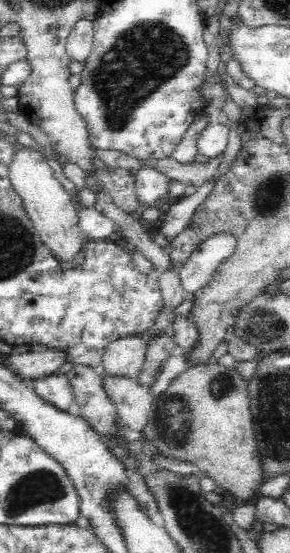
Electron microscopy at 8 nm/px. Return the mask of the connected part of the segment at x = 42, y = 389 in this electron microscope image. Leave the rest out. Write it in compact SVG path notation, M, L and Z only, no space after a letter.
M54 373L39 380L33 380L34 390L45 402L61 412L73 410L74 394L72 386L64 374Z

